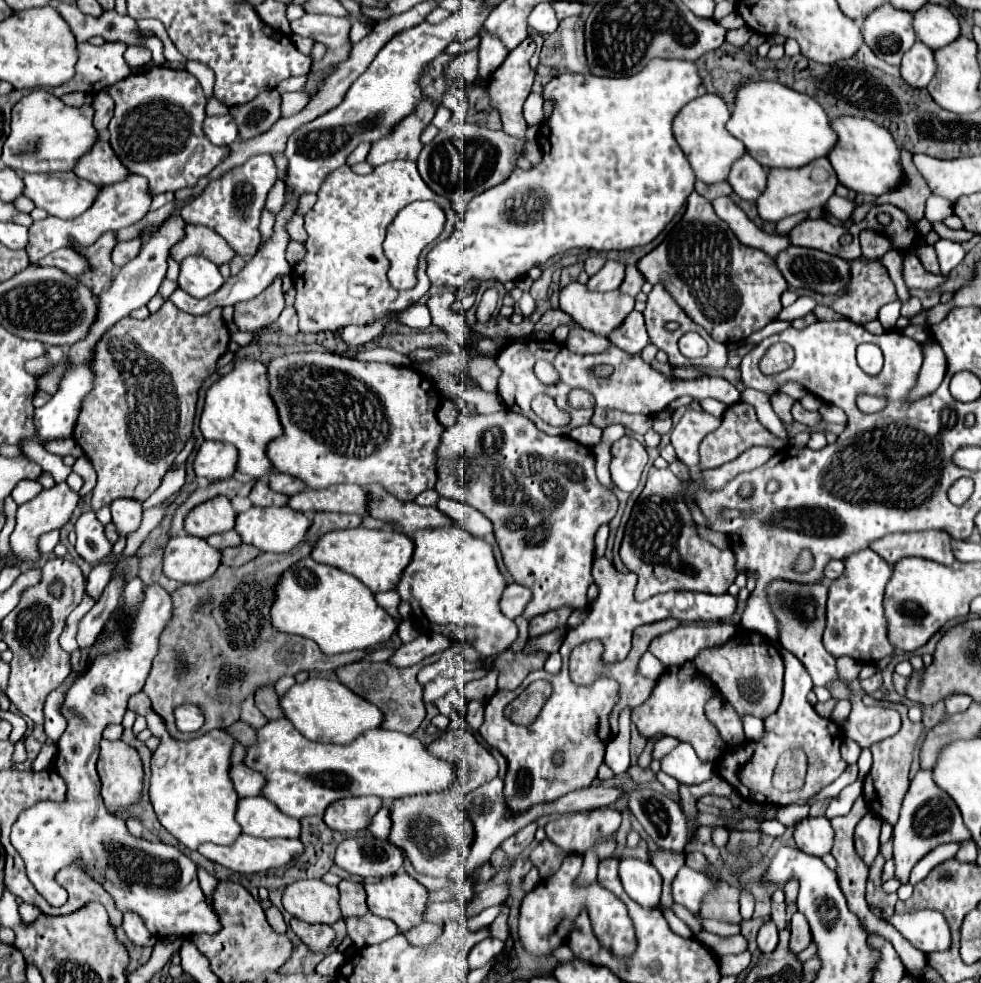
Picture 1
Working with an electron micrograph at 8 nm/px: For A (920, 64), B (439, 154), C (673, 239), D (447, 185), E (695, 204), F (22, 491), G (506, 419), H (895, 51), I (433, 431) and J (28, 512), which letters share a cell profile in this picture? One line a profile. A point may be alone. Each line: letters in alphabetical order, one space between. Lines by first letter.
A
B D
C E
F
G
H
I
J

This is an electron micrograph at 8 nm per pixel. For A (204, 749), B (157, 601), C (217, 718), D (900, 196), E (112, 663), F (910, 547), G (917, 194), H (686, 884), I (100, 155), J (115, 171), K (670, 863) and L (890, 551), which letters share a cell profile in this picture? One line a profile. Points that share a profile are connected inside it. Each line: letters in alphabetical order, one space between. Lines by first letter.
A
B E
C
D G
F L
H
I J
K

